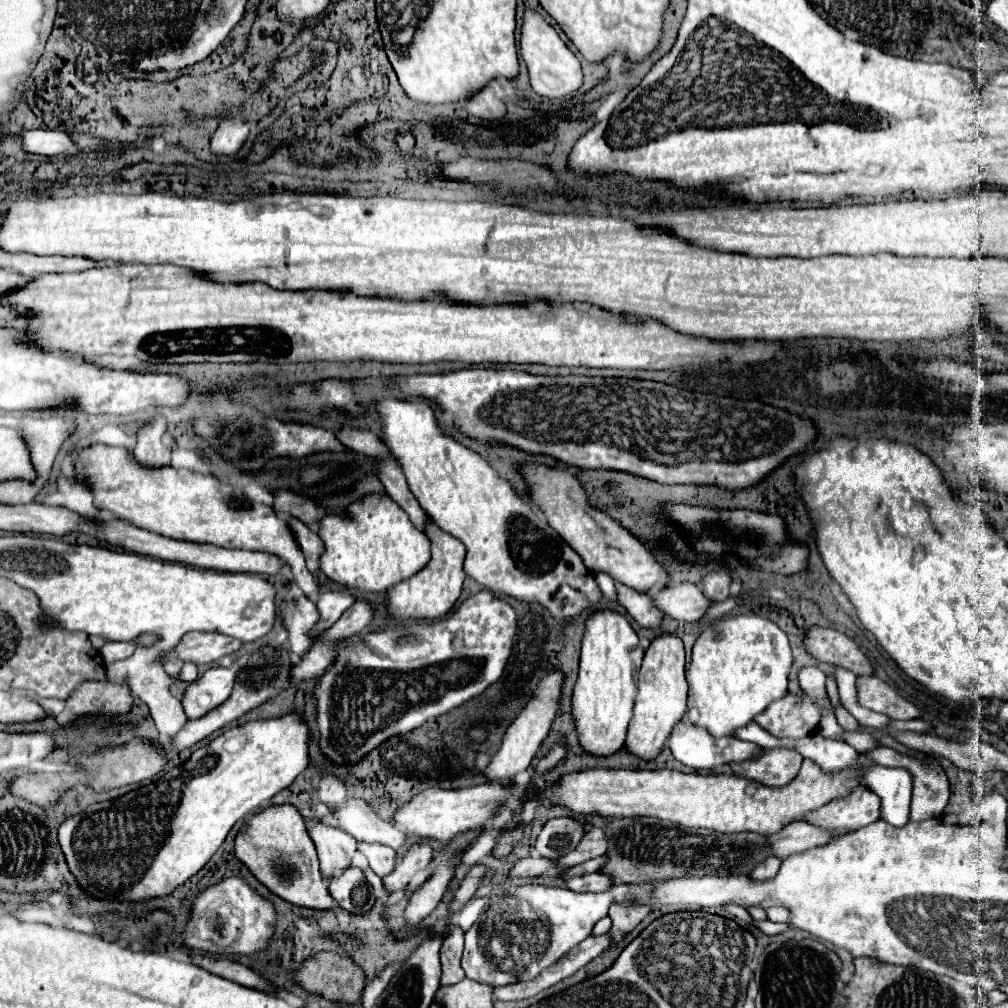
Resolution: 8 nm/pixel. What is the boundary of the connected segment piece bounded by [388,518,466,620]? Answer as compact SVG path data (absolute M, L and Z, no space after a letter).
M430 518L426 520L426 536L432 542L432 556L426 564L426 568L422 568L422 572L416 572L416 576L410 576L408 580L402 580L400 584L396 584L396 588L390 590L390 614L396 616L398 620L436 620L446 616L452 606L456 604L460 590L462 590L462 582L466 578L462 562L464 562L464 544L450 536L444 534Z

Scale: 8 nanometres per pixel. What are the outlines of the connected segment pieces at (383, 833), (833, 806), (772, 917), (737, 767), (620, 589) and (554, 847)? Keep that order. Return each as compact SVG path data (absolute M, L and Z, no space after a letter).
M348 798L332 812L334 820L340 824L344 832L356 838L356 842L384 844L392 850L400 850L406 846L406 832L398 830L390 822L376 816L376 812L368 806L368 802L360 798Z
M864 786L842 800L834 800L816 812L804 816L806 822L818 824L828 830L852 832L868 826L880 818L880 798Z
M768 908L766 916L770 922L788 922L790 920L790 912L786 908Z
M760 748L760 756L728 766L736 776L746 776L760 784L780 788L796 778L800 764L802 756L794 748Z
M616 584L618 602L626 608L626 612L644 628L660 628L662 612L652 604L652 596L646 592L636 592L624 584Z
M570 816L554 818L554 820L548 820L542 832L538 834L536 850L544 858L558 860L560 856L566 856L568 852L572 852L572 848L576 848L576 844L580 844L582 838L584 838L582 820L576 820Z

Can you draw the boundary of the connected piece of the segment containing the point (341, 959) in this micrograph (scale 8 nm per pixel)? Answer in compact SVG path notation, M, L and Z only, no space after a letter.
M320 952L302 964L296 982L308 992L322 994L330 1000L356 1002L364 988L364 972L346 956Z

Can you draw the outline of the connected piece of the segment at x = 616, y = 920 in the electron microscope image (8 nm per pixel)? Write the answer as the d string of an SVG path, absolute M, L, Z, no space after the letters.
M612 904L610 908L612 918L610 934L614 938L612 944L620 942L628 932L632 932L650 912L652 908L648 908L648 904Z

